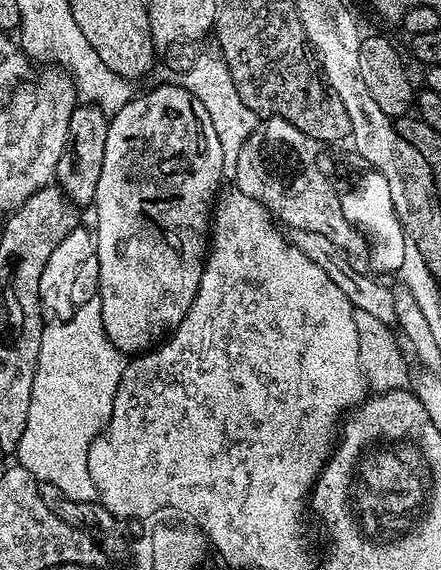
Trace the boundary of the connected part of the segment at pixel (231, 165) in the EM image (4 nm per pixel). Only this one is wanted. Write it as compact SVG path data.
M176 49L169 52L171 59L167 61L166 67L170 71L178 73L180 87L194 95L206 108L211 122L214 123L214 131L218 134L218 141L222 144L222 179L234 181L237 177L240 150L242 150L244 143L258 128L260 120L241 101L234 86L234 81L232 81L232 75L230 75L230 71L222 58L216 55L215 57L200 55L196 58L186 58L178 52L180 51Z

